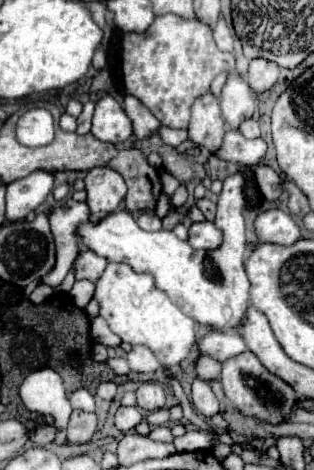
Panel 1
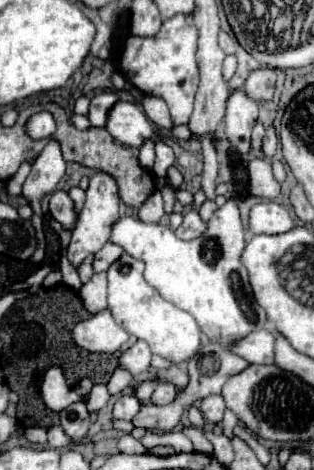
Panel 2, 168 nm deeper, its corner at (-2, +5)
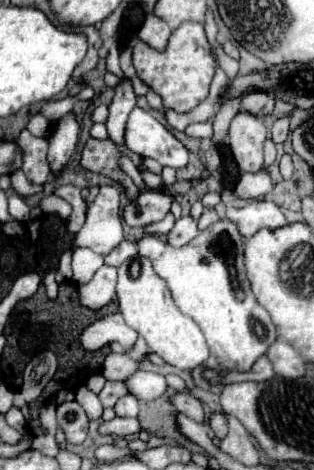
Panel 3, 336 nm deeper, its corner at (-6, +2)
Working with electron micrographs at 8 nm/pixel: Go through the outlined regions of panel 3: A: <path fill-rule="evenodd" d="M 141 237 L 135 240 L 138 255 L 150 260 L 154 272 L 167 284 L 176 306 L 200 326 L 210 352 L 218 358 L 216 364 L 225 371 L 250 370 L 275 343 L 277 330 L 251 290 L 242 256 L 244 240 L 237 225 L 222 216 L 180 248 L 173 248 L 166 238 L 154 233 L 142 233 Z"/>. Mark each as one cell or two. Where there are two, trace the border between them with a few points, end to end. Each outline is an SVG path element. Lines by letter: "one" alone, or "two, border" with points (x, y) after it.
A: one

